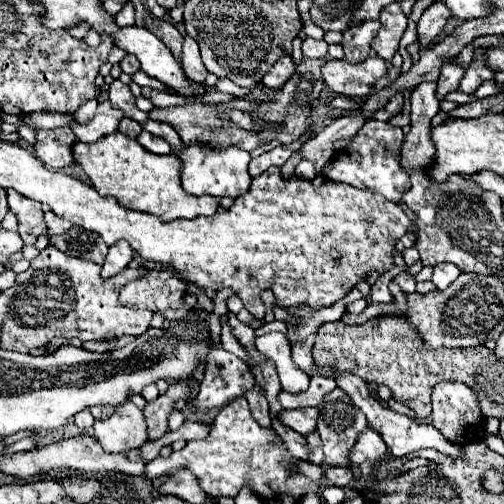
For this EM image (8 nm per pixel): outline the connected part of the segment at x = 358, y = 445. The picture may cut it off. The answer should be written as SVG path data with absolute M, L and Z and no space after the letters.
M368 426L362 430L362 434L358 434L348 460L350 464L362 464L364 460L370 460L372 466L378 466L386 460L386 444L382 442L380 434Z

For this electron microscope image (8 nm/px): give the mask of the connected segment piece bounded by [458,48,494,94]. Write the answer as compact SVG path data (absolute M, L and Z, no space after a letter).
M476 48L474 58L472 58L472 64L466 68L466 74L464 74L458 90L466 92L466 94L474 94L476 88L478 88L484 80L490 80L490 78L494 78L494 72L486 66L484 50L482 50L482 48Z

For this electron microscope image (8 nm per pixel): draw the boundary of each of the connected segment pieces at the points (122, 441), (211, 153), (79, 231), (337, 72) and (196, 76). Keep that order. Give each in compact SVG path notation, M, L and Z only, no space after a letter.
M122 402L116 406L114 414L106 420L94 422L94 438L110 452L126 452L140 448L148 442L146 418L138 406L132 402Z
M184 144L180 150L174 150L174 154L182 162L180 180L182 180L182 188L188 194L194 194L194 196L210 194L210 196L238 198L238 196L246 194L246 190L250 186L250 180L252 180L250 174L248 174L250 154L246 150L240 150L236 146L212 150L210 146L204 146L204 144L198 144L198 146Z
M72 226L70 230L66 230L64 234L58 236L48 236L50 244L56 246L58 250L76 256L76 258L84 258L90 260L94 264L104 264L104 258L108 254L108 246L104 244L102 236L84 230L80 226Z
M372 54L368 60L360 64L328 60L322 66L322 78L336 94L348 98L366 98L374 90L376 80L386 76L386 70L388 70L386 62Z
M184 36L184 50L182 50L182 68L186 72L188 78L192 78L194 82L204 82L206 76L208 76L208 70L206 66L202 64L202 58L200 58L200 48L196 44L194 38L190 36Z

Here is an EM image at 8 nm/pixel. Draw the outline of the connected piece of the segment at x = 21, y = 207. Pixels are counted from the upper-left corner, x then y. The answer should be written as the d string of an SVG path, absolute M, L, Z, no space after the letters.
M8 190L8 206L20 220L18 234L24 240L24 244L36 244L38 236L48 232L40 202L22 198L22 194L18 194L16 190Z

